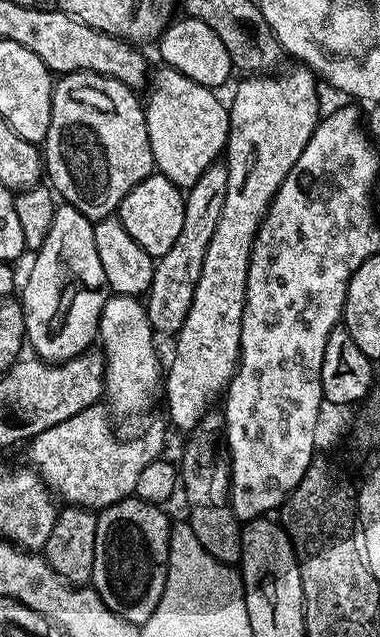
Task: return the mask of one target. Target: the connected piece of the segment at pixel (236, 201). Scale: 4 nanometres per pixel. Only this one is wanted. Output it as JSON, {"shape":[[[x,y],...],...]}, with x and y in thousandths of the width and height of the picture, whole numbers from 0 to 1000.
{"shape":[[[776,105],[758,115],[729,118],[661,118],[618,140],[618,154],[603,159],[608,192],[592,235],[592,257],[603,294],[592,294],[592,319],[582,325],[582,344],[571,344],[571,363],[561,363],[561,375],[550,375],[550,388],[539,394],[539,413],[529,413],[529,438],[518,438],[518,457],[508,457],[508,476],[497,482],[497,495],[487,495],[487,507],[458,524],[461,562],[434,579],[434,630],[439,623],[439,648],[450,661],[471,673],[511,677],[526,672],[529,662],[547,653],[555,634],[579,628],[618,581],[629,576],[634,551],[634,513],[645,488],[645,463],[655,438],[655,407],[661,389],[671,380],[676,363],[687,356],[692,341],[713,316],[729,306],[739,287],[750,287],[750,275],[771,268],[771,256],[792,250],[792,237],[813,224],[824,206],[845,188],[839,177],[839,140],[829,135],[834,121],[805,105]]]}

